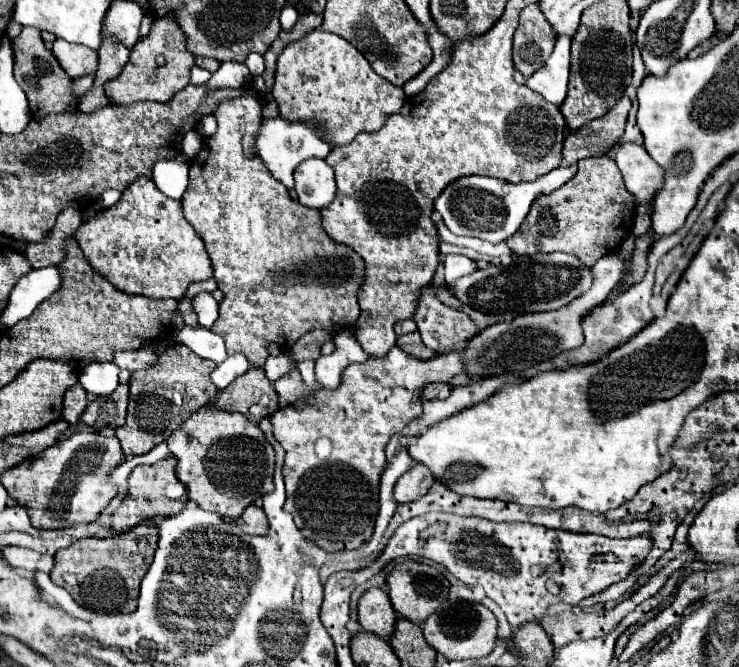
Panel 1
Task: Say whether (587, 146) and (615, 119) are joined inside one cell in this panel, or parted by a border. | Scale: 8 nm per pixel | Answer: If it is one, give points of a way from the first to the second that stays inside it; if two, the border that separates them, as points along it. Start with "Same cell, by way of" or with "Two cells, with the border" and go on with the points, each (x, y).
Same cell, by way of (606, 136)

